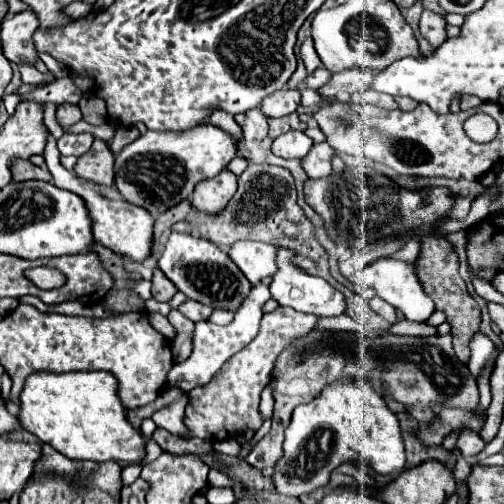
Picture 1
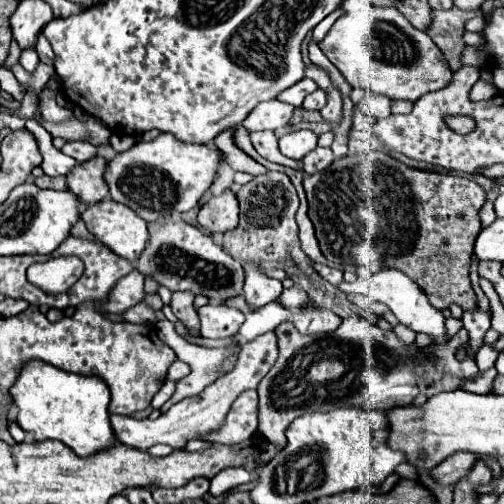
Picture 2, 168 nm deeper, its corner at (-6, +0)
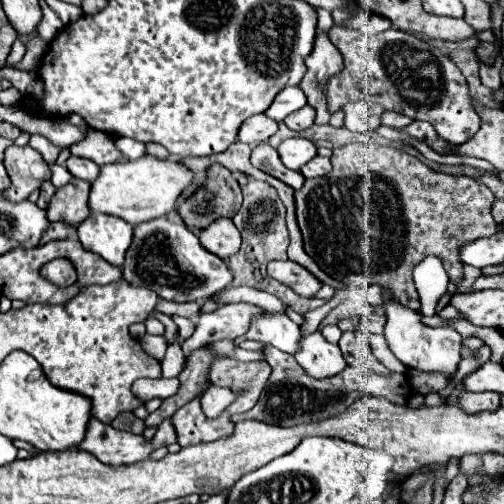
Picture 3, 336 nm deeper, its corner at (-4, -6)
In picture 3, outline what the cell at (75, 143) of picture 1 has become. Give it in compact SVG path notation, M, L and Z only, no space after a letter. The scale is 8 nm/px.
M71 156L65 166L69 168L69 172L75 176L75 178L81 178L81 180L89 180L93 182L97 176L99 176L99 166L91 160L85 160L85 158L77 158L77 156Z

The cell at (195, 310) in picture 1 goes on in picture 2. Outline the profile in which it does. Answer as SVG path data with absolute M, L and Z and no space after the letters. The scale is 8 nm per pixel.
M207 304L197 310L201 318L201 336L203 338L227 338L237 334L239 326L245 322L245 316L237 308L223 304Z

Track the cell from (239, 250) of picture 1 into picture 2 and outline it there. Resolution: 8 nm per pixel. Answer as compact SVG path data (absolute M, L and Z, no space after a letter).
M243 264L243 268L247 272L243 294L251 310L259 310L271 302L279 302L279 296L283 292L283 286L279 280L267 278L257 266Z

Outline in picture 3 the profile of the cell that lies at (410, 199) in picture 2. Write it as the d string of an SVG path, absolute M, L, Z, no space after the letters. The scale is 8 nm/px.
M347 144L333 150L333 170L321 178L305 180L303 188L295 192L297 222L303 234L305 252L325 270L331 278L349 286L377 284L389 288L397 300L411 310L421 310L419 294L413 284L413 268L427 256L441 258L451 282L463 280L463 264L459 258L461 246L491 236L497 224L491 216L493 192L471 178L449 176L429 170L419 158L389 146Z

